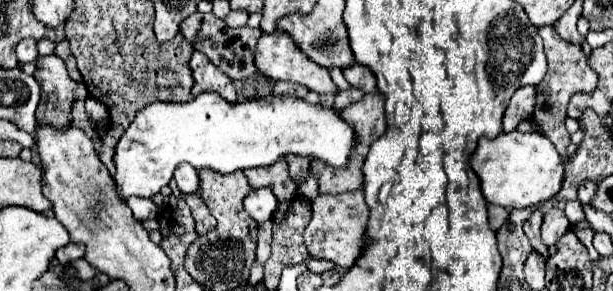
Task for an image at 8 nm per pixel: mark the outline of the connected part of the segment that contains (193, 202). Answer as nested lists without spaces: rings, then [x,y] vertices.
[[[185,196],[185,202],[191,208],[191,214],[195,218],[195,230],[197,230],[197,234],[205,234],[205,232],[209,232],[209,230],[215,228],[217,222],[213,220],[209,208],[205,206],[205,202],[199,196]]]

